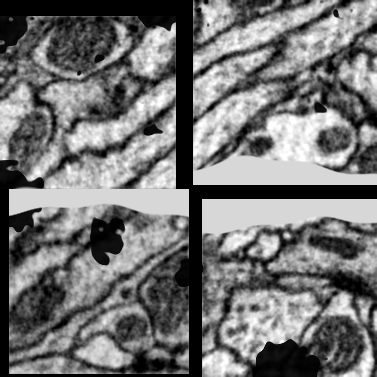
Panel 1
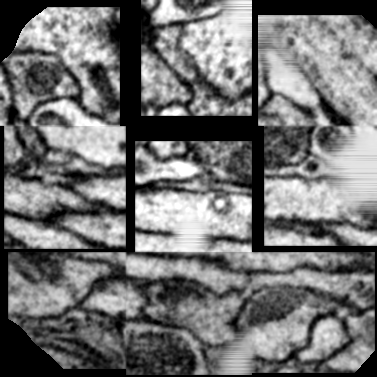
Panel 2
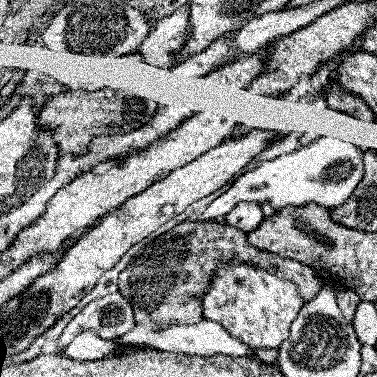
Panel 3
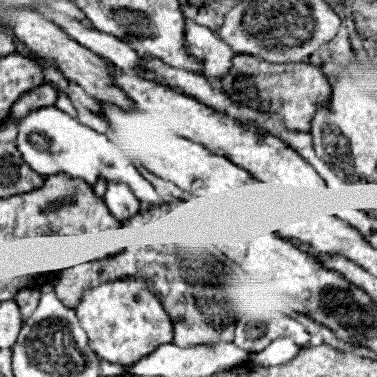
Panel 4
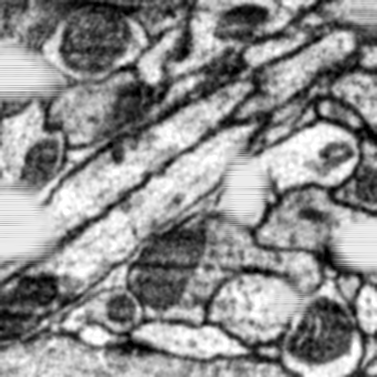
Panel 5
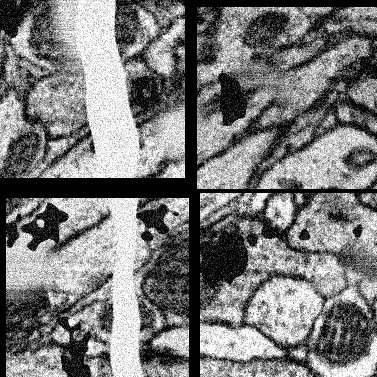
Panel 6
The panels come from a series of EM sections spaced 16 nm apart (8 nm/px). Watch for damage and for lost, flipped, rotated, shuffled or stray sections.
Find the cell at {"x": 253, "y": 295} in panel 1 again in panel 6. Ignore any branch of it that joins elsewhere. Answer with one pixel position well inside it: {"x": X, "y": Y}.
{"x": 286, "y": 310}

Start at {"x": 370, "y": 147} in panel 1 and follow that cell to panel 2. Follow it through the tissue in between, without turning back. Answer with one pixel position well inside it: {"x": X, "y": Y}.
{"x": 35, "y": 77}

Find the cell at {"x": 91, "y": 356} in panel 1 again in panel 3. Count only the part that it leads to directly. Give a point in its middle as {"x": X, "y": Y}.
{"x": 86, "y": 345}

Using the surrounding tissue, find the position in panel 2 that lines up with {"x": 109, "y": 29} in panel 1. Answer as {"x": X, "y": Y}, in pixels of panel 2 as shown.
{"x": 128, "y": 351}

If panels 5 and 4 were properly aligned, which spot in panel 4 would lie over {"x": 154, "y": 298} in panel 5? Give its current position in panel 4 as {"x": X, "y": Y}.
{"x": 224, "y": 319}

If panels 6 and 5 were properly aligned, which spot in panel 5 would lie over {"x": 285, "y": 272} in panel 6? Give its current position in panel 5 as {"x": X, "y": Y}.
{"x": 254, "y": 270}

